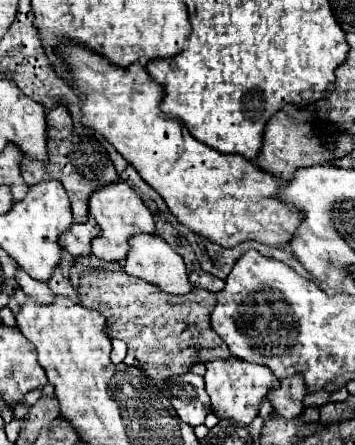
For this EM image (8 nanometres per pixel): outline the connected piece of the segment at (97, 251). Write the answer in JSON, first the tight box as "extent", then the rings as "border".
{"extent":[88,181,156,261],"border":[[[114,181],[114,183],[108,183],[106,187],[92,191],[88,207],[90,207],[90,217],[94,217],[102,229],[102,233],[98,237],[94,237],[94,241],[92,241],[92,253],[104,261],[124,259],[128,253],[130,235],[134,235],[138,231],[146,231],[146,233],[156,231],[150,211],[146,209],[146,205],[138,197],[138,193],[126,181]]]}

